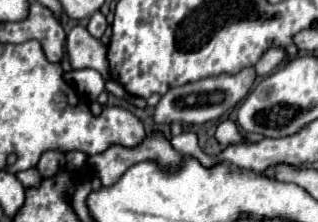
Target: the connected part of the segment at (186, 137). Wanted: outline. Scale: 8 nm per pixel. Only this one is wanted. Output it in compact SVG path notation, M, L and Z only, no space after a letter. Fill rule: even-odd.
M183 132L179 136L173 136L169 140L169 144L179 152L179 154L185 154L185 156L195 156L201 164L205 166L213 166L217 160L213 156L207 156L199 146L197 146L197 136L193 132Z

